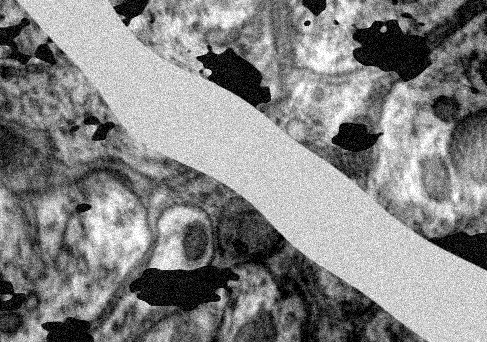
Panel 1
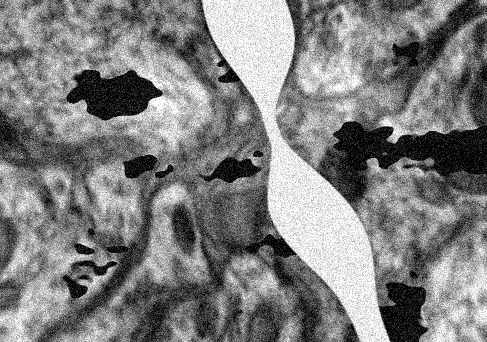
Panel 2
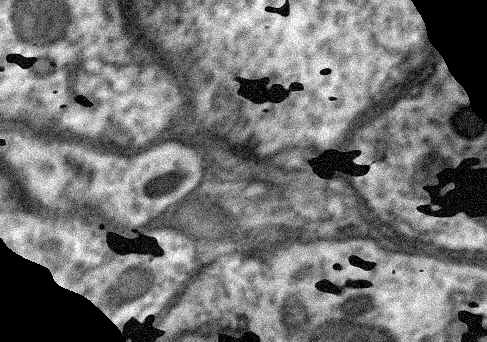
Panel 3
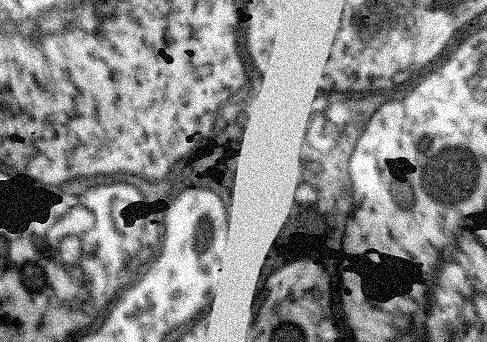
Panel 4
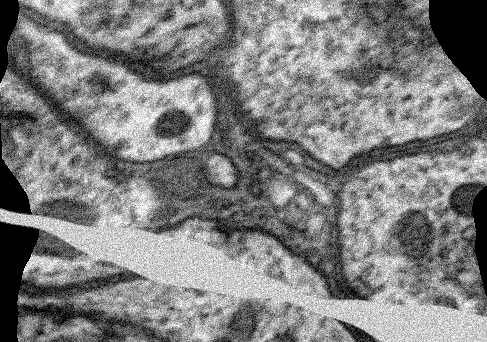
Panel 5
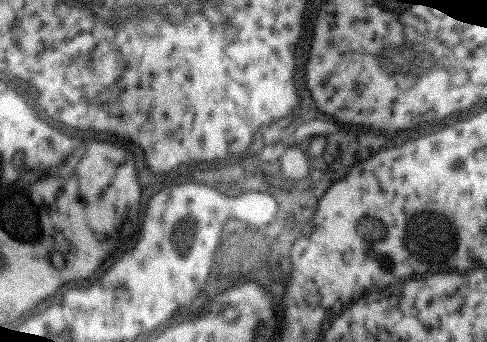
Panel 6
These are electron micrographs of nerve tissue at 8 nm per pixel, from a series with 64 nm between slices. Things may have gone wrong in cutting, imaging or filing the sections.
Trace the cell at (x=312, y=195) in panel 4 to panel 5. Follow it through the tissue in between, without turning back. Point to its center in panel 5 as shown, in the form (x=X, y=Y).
(x=221, y=172)

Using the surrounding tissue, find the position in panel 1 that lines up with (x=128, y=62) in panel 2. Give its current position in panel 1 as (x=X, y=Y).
(x=170, y=50)

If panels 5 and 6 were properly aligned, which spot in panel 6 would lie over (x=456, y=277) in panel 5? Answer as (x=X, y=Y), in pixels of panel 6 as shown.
(x=476, y=45)

